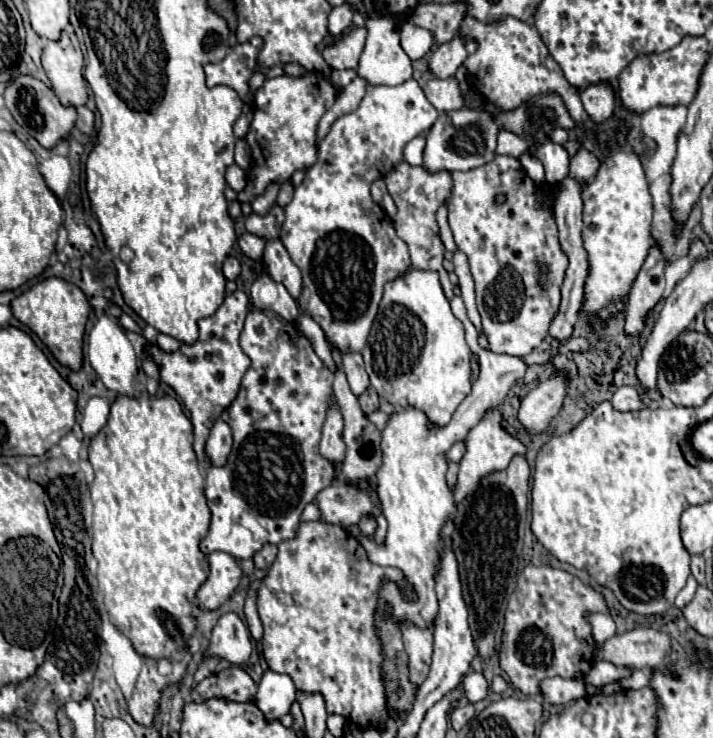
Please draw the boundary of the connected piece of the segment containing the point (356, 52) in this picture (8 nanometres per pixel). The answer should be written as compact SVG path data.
M365 27L363 29L349 29L341 35L339 41L329 45L323 51L325 61L333 69L355 69L361 57L361 49L365 47Z

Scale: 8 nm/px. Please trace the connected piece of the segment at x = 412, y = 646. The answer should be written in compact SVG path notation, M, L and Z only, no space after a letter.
M403 621L401 633L407 653L409 681L413 681L413 685L419 687L421 681L425 681L425 677L429 675L429 661L433 653L433 627L421 629L411 621Z

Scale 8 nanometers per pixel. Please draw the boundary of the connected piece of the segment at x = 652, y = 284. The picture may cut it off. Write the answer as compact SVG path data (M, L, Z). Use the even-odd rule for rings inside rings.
M653 245L629 293L627 313L625 313L627 337L639 337L643 333L647 311L651 311L661 301L663 291L665 291L663 269L665 269L665 259L661 251Z

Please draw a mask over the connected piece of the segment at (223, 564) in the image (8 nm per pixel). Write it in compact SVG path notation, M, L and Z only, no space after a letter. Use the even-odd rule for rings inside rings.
M221 551L209 555L209 577L197 591L197 601L201 609L219 609L241 581L239 563Z

